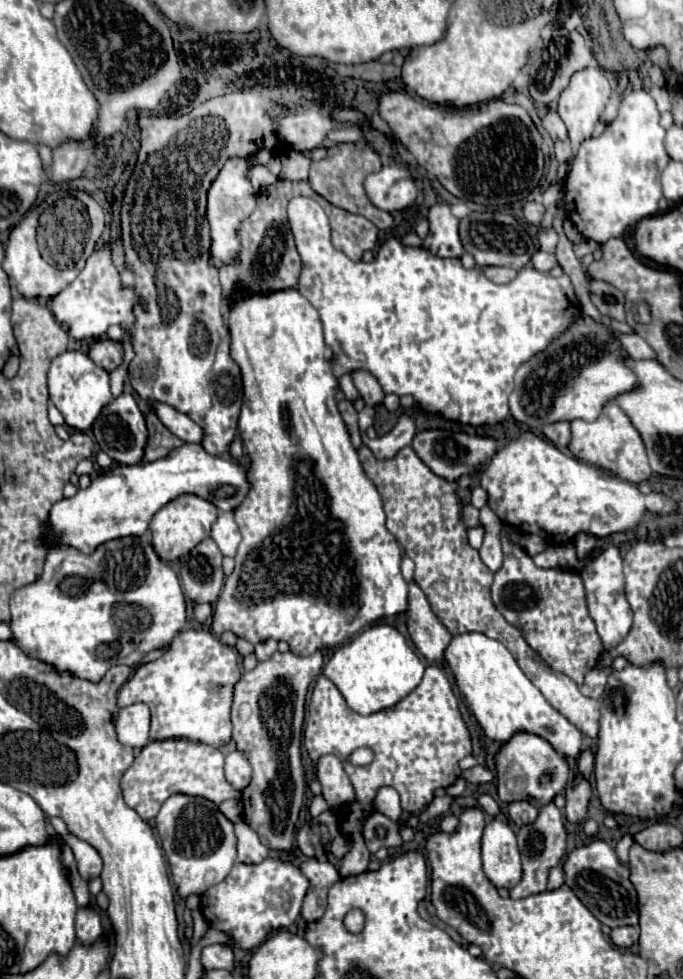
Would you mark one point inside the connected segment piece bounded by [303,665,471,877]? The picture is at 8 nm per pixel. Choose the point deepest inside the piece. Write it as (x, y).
(418, 743)

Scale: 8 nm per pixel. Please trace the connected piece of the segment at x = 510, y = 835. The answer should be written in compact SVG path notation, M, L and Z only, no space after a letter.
M495 817L487 823L481 841L483 871L487 879L499 889L511 889L521 879L521 855L517 849L517 835L511 825Z

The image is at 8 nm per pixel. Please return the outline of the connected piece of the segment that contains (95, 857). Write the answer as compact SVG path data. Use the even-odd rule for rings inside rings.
M55 817L51 823L53 823L53 827L57 829L57 833L59 833L59 835L69 843L69 847L73 849L79 875L81 875L85 881L91 881L91 879L99 877L99 875L101 875L101 867L103 867L103 861L101 861L99 853L97 853L89 843L85 843L85 841L77 839L75 835L71 835L71 833L67 831L65 823L63 823L59 817Z

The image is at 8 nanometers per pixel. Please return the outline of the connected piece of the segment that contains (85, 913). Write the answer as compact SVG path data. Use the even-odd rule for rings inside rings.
M89 907L79 909L77 911L77 921L75 921L75 931L77 931L77 941L81 945L95 945L103 935L99 915Z

